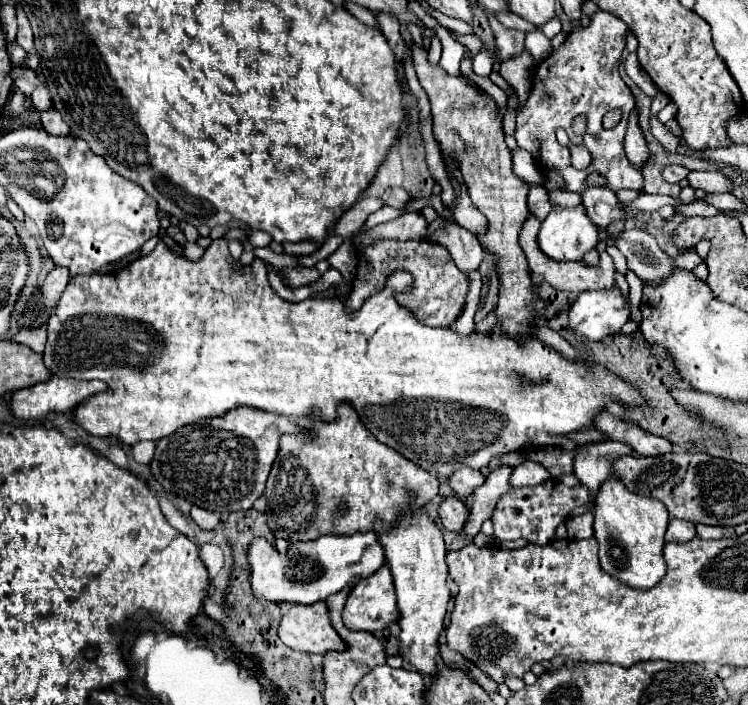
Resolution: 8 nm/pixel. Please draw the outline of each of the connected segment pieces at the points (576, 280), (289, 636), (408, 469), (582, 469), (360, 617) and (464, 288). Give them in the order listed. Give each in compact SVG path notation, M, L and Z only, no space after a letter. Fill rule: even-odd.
M528 213L526 221L524 221L522 229L520 229L520 247L522 247L522 251L524 251L526 259L528 259L530 271L534 275L542 277L552 287L562 289L562 291L570 291L570 293L582 293L582 291L590 291L590 289L608 289L608 287L612 287L616 283L614 281L614 261L606 251L602 251L600 263L596 267L588 267L582 261L552 261L552 257L544 255L542 249L538 247L536 229L540 229L540 221L532 213Z
M324 601L312 605L294 605L278 627L278 637L284 645L302 653L342 651L342 639L330 625L330 613Z
M340 403L334 421L306 415L304 427L312 431L310 437L302 433L284 433L280 437L280 451L268 477L266 517L276 539L314 541L326 533L350 535L370 531L376 517L396 521L400 513L408 511L408 491L416 493L414 509L438 495L438 477L380 443L358 419L352 405ZM340 503L346 503L348 511L338 513Z
M600 441L582 445L574 457L574 475L580 483L590 487L594 497L600 485L610 477L612 463L624 455L634 455L634 451L630 449L630 445L620 441Z
M382 565L376 573L372 573L370 577L364 577L360 579L350 595L348 595L348 601L344 605L344 611L342 611L342 619L344 619L344 625L352 631L380 631L380 629L386 629L388 623L394 623L398 621L400 617L400 611L396 607L396 593L394 593L394 581L392 581L392 573L386 565Z
M378 239L372 245L360 249L356 253L356 279L354 279L354 287L352 293L346 301L346 307L350 311L356 311L362 301L378 291L384 289L390 273L394 273L396 269L406 269L414 275L414 291L408 293L394 293L396 301L410 309L424 325L438 325L438 327L450 327L462 307L464 307L464 299L468 293L468 275L462 273L452 255L448 253L448 249L440 243L434 241L386 241L386 239Z

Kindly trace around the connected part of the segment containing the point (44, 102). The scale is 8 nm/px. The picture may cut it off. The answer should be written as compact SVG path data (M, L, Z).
M40 83L34 93L32 93L32 105L38 109L38 111L50 111L54 109L54 103L52 103L52 97L50 97L50 91L46 87L46 83Z

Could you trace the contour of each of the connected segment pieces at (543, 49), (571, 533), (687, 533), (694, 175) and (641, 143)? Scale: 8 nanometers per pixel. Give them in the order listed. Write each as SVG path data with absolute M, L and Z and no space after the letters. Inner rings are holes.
M526 33L526 51L532 55L534 63L540 63L552 53L550 39L546 39L544 33Z
M592 512L571 518L566 523L566 529L568 529L568 537L570 539L586 539L590 537L590 526L593 530L594 516Z
M670 519L668 529L666 529L666 541L674 541L674 543L686 543L690 539L696 537L696 529L694 523L690 521L682 521L682 519Z
M690 171L688 173L688 183L694 189L704 189L706 193L714 193L714 191L730 191L732 183L718 171Z
M636 111L630 115L630 125L628 125L628 133L626 133L626 141L624 141L624 147L626 147L626 155L630 159L630 163L638 169L644 167L644 161L648 159L650 151L646 147L646 139L638 127L638 119L636 119Z

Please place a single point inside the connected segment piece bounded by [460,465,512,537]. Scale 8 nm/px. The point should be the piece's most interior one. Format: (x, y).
(481, 504)

